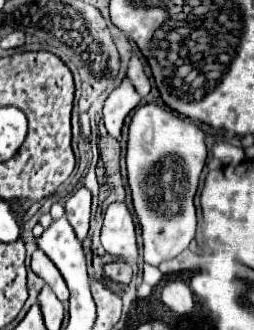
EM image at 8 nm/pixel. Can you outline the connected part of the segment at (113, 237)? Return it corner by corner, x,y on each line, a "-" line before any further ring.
114,202
108,206
104,214
100,240
104,250
114,258
122,258
122,260
138,258
136,228
126,202

